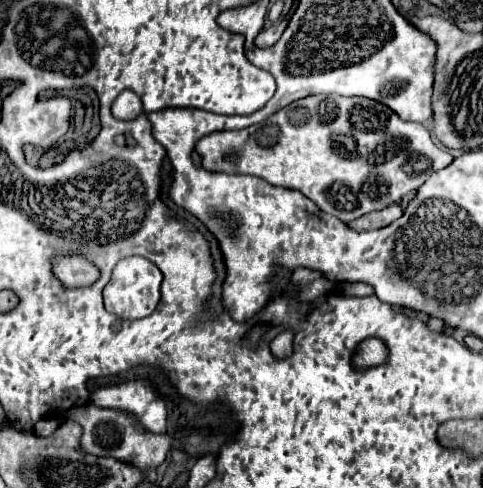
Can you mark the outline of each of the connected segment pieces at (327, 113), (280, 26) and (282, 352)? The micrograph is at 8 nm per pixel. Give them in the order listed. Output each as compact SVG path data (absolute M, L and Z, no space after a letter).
M338 94L302 98L250 128L212 132L196 142L196 152L202 156L202 166L206 170L252 174L274 186L300 190L312 202L316 202L320 210L340 218L342 222L352 222L368 212L382 210L390 204L400 204L406 194L416 192L430 178L432 168L440 170L452 162L452 154L432 142L426 124L406 122L380 102L358 96L346 98Z
M282 20L282 22L278 22L278 24L270 26L270 28L264 28L264 30L258 34L258 38L256 38L256 46L258 46L258 48L274 46L274 42L276 42L276 40L280 40L282 32L286 30L286 26L288 26L288 22L286 22L286 20Z
M288 330L288 332L282 332L280 336L276 336L276 338L272 340L270 348L272 348L272 354L274 354L276 358L286 358L286 356L290 356L290 354L292 354L292 332Z

